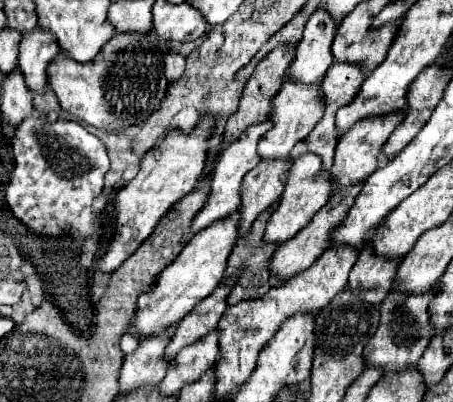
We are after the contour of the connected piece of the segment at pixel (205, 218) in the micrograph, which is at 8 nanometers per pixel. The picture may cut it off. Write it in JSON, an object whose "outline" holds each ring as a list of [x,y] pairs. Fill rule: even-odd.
{"outline":[[[268,121],[258,123],[258,125],[252,125],[252,127],[244,129],[244,133],[240,135],[240,139],[238,139],[236,143],[228,145],[226,149],[222,149],[220,159],[216,161],[214,171],[212,171],[208,201],[206,201],[204,207],[196,213],[196,217],[192,219],[192,225],[190,225],[190,231],[192,231],[194,235],[200,233],[202,229],[210,227],[210,225],[216,223],[216,221],[230,217],[230,213],[234,213],[234,209],[238,209],[238,185],[242,183],[242,177],[244,177],[250,169],[254,169],[254,167],[260,163],[260,161],[258,161],[256,145],[258,145],[262,133],[266,133],[266,129],[270,129],[270,123],[268,123]]]}

